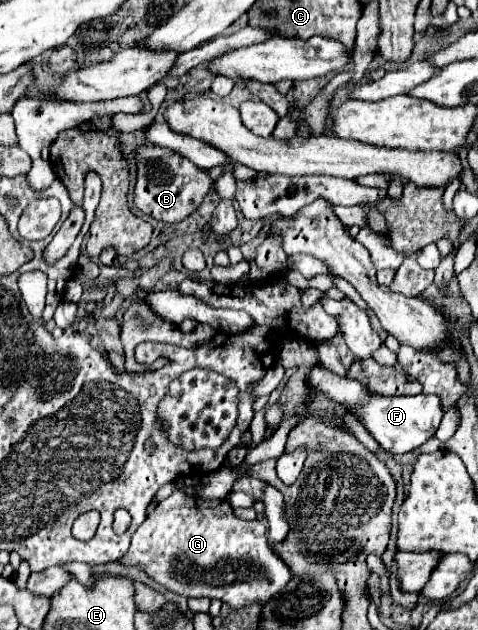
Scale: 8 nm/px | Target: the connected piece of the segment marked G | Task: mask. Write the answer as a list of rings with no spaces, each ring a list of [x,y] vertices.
[[[175,490],[157,504],[135,530],[131,548],[119,562],[143,570],[157,584],[179,596],[219,598],[233,608],[243,608],[253,602],[265,604],[293,576],[269,544],[263,522],[237,518],[227,500],[195,498],[181,490]]]

